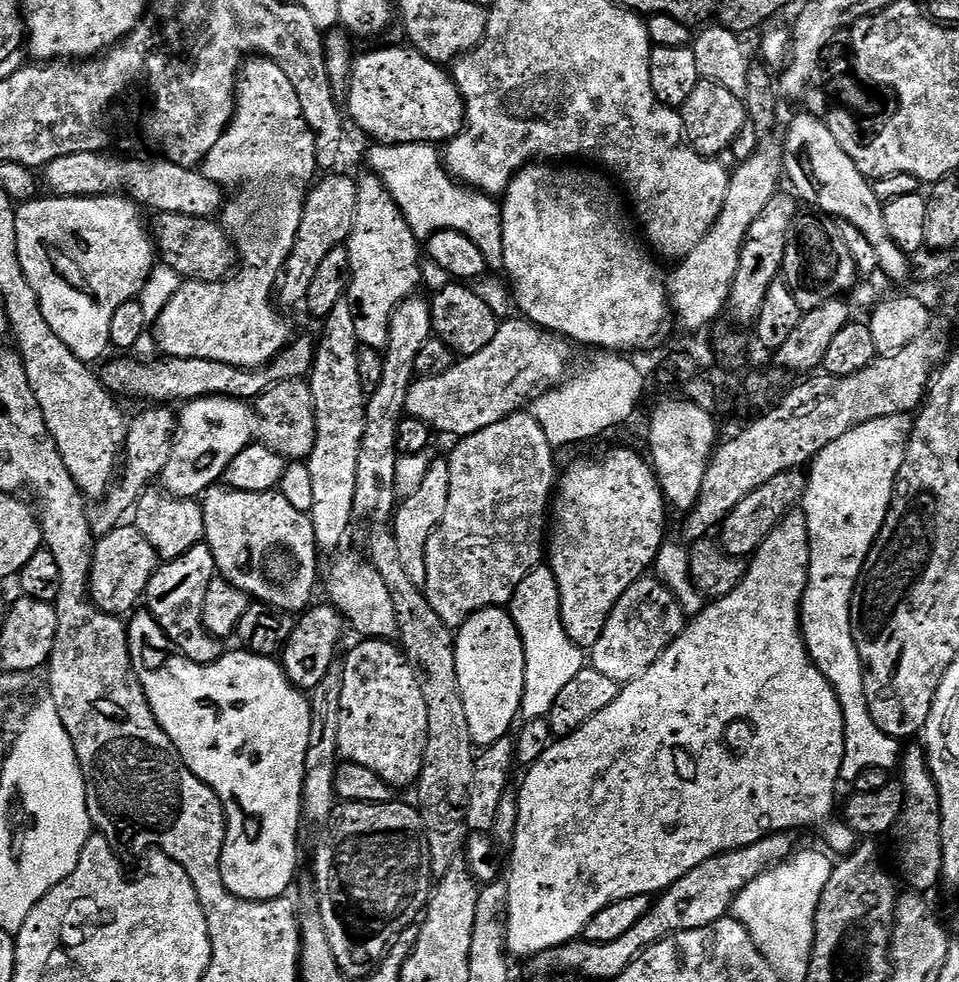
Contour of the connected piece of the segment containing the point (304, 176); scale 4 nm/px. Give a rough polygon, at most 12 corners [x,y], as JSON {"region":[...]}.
{"region":[[243,61],[202,171],[238,267],[184,280],[154,321],[168,358],[262,368],[316,135],[282,66]]}

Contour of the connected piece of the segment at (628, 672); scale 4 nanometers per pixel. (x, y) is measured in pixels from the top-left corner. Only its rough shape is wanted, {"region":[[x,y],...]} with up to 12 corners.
{"region":[[641,578],[598,628],[590,664],[623,686],[684,630],[661,580]]}

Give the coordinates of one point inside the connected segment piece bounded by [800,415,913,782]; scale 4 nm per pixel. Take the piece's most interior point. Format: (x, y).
(846, 498)

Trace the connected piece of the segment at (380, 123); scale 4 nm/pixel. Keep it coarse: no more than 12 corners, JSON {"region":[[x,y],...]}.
{"region":[[416,48],[355,57],[347,119],[381,145],[443,145],[464,100]]}

